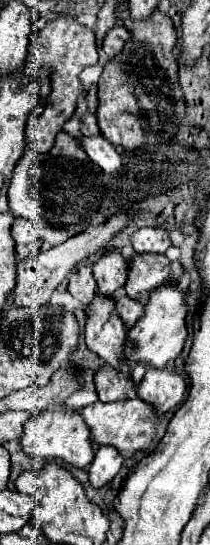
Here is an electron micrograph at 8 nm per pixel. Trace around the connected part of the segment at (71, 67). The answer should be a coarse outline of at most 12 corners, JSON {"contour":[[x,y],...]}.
{"contour":[[73,16],[35,32],[27,72],[51,64],[53,92],[27,120],[27,146],[49,152],[99,60],[95,32]]}

